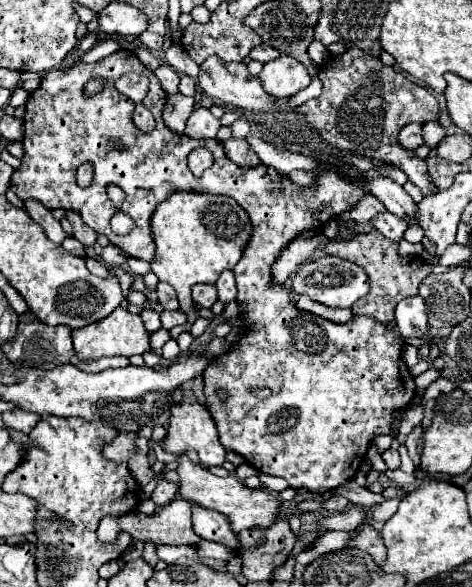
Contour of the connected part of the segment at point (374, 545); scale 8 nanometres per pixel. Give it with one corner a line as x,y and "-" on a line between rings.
363,522
357,530
355,530
355,536
349,540
347,548
359,548
359,550
365,550
371,554
373,562
377,566
383,564
385,556
387,556
387,548
383,544
383,538
381,534
369,524
369,522

